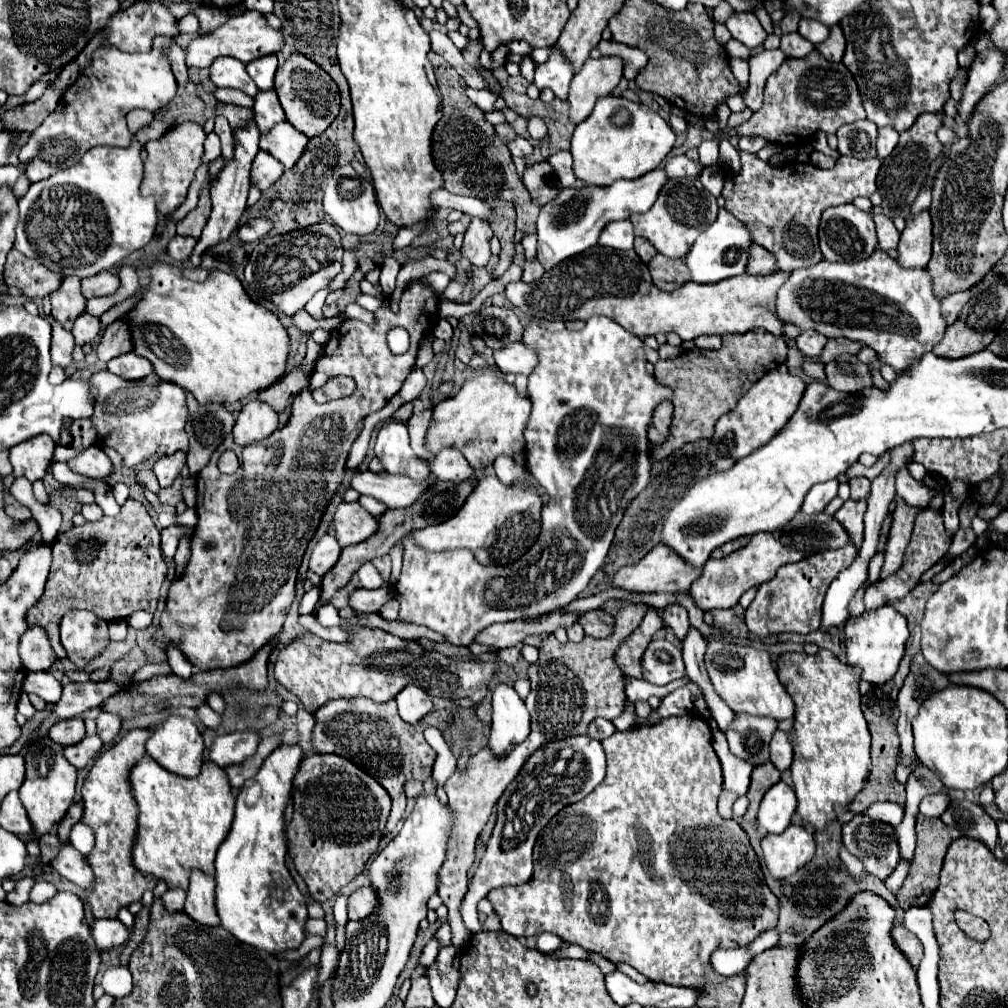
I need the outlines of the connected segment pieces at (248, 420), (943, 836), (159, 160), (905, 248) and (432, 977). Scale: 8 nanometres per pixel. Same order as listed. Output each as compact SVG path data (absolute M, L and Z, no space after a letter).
M254 397L242 407L232 435L234 441L244 447L254 441L262 441L276 429L278 429L278 413L268 403Z
M926 817L926 825L916 825L916 853L910 865L910 873L906 877L906 881L902 883L902 887L898 889L898 901L902 909L910 909L910 907L920 907L920 905L928 905L930 897L934 895L938 881L940 881L940 869L942 869L942 861L946 855L946 849L952 841L956 841L960 837L958 829L952 829L948 825L944 825L940 819L936 819L936 825L930 825L932 819Z
M186 121L186 123L174 125L172 129L168 129L158 141L150 141L144 145L148 151L148 157L144 161L144 179L142 179L140 191L144 195L152 193L156 197L158 211L162 215L176 211L184 203L188 187L194 179L194 173L202 165L204 139L206 139L206 133L202 125Z
M928 211L906 221L898 243L898 265L904 269L924 269L932 255L932 221Z
M452 945L440 949L436 961L424 967L424 977L430 981L436 1005L450 1007L460 983L460 953Z

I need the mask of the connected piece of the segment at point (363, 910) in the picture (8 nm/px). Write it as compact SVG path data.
M358 887L348 895L348 919L368 917L376 909L376 893L372 887Z

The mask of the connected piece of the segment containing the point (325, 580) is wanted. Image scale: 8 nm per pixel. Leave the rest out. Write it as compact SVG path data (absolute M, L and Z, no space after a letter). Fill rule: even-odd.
M466 479L466 481L462 481L462 483L436 481L436 483L430 485L430 487L418 497L418 501L412 503L410 507L406 507L406 509L386 509L386 511L378 517L378 531L376 531L372 537L368 537L366 541L362 541L362 543L344 547L342 553L340 553L340 559L336 561L336 565L322 577L322 593L320 593L320 601L318 601L316 607L328 603L328 599L330 599L338 589L342 589L342 587L350 581L352 573L354 573L362 563L372 561L372 559L376 559L376 557L388 553L390 547L394 547L394 545L400 541L402 535L410 533L412 529L420 529L420 527L426 527L426 525L436 525L436 523L440 523L440 521L446 521L448 517L456 515L458 509L460 509L460 507L464 505L464 501L468 499L468 495L472 493L472 489L474 489L474 483L472 483L470 479Z

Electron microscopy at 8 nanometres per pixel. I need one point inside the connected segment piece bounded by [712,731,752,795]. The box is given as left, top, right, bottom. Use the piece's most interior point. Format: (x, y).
(736, 773)

